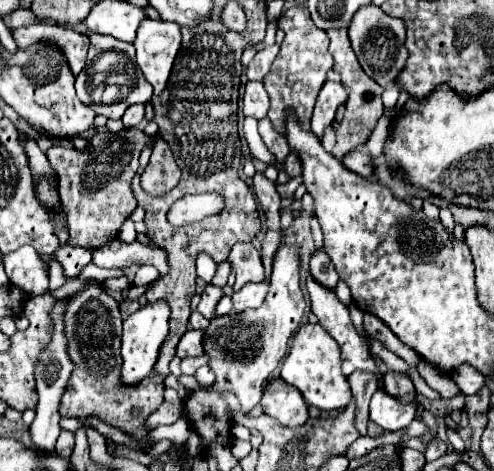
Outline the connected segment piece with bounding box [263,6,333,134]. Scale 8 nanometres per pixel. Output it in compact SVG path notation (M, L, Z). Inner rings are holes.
M295 6L283 12L283 16L279 18L277 26L285 32L285 40L281 44L281 50L275 58L275 62L271 64L269 74L263 78L265 90L271 98L271 108L269 108L269 118L275 126L275 130L279 134L283 134L283 112L285 108L293 108L297 112L297 118L301 120L303 128L309 128L309 120L311 120L311 112L313 112L313 104L317 98L317 92L321 90L321 84L325 82L325 74L331 70L333 66L333 58L327 52L329 46L329 38L327 32L317 28L309 16L307 8Z

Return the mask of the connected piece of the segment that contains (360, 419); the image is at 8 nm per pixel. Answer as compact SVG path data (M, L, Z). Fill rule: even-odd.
M353 372L349 378L355 402L357 402L357 426L361 428L361 434L367 434L367 422L369 422L369 400L373 392L379 388L379 378L373 372Z

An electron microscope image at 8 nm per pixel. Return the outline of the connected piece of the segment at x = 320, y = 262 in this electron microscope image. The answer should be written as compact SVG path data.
M317 248L317 250L311 254L309 266L311 266L311 274L313 274L315 280L319 280L321 284L325 284L325 286L329 286L329 288L335 288L335 286L337 286L339 276L337 276L337 272L335 272L335 268L333 268L333 262L331 262L331 258L327 256L325 248Z

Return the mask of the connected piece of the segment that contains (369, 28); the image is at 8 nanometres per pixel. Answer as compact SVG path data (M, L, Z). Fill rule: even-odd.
M361 6L349 24L349 38L353 50L361 62L361 68L371 76L379 86L389 86L405 68L407 48L405 48L405 22L399 18L387 16L379 6Z

